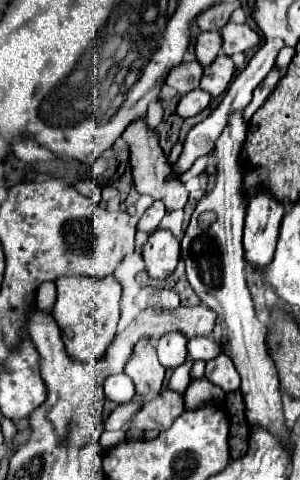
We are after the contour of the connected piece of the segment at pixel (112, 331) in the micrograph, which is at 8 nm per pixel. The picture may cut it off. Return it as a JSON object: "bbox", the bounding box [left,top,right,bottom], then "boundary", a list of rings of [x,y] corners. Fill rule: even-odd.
{"bbox":[54,275,122,365],"boundary":[[[74,275],[56,279],[58,299],[54,305],[54,319],[62,331],[62,341],[66,351],[72,359],[94,365],[110,345],[112,337],[116,335],[116,325],[120,319],[120,295],[122,287],[114,275],[106,279],[94,279],[88,275]]]}

